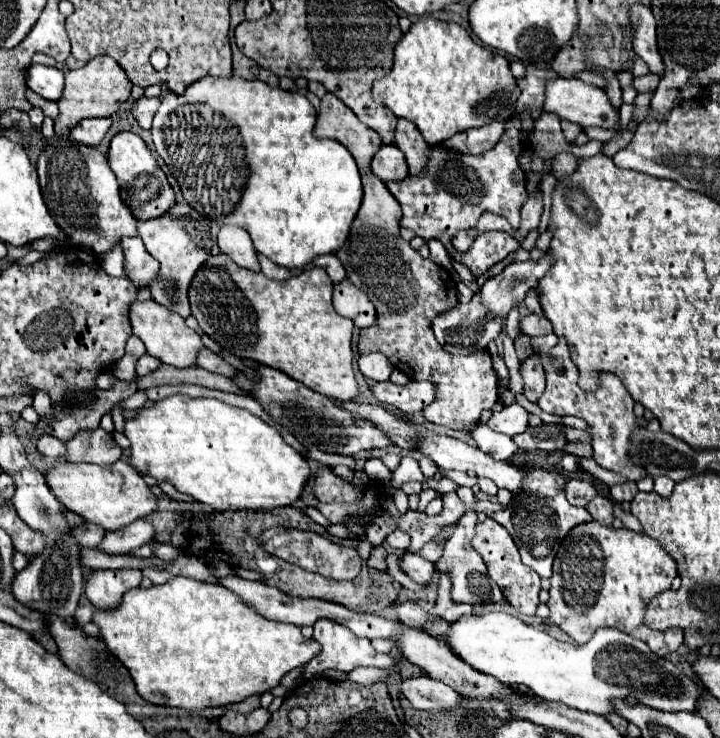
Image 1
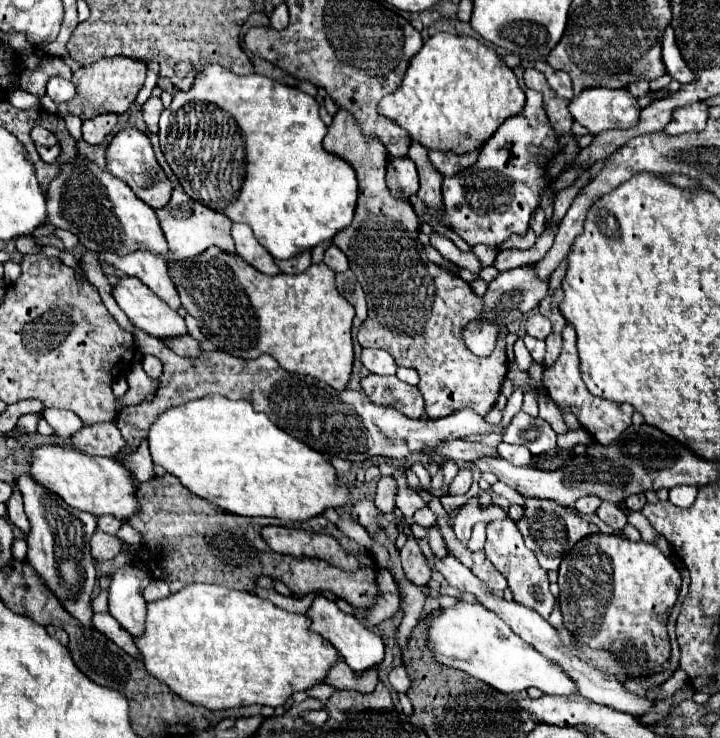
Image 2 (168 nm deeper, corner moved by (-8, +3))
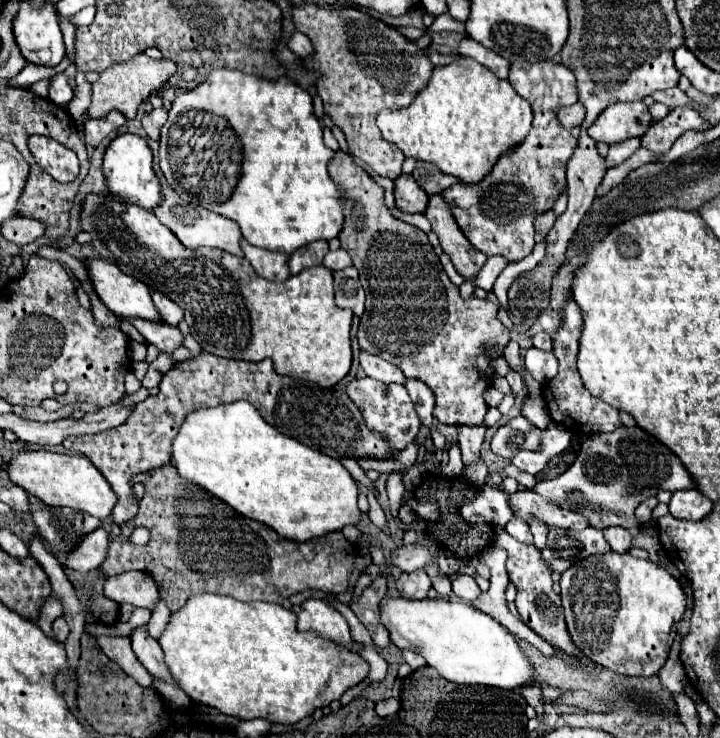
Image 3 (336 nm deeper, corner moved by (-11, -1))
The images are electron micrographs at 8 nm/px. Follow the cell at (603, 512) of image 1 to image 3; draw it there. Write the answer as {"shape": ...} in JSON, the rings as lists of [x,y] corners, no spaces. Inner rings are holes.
{"shape":[[[604,528],[604,536],[614,552],[626,552],[630,548],[630,532],[624,528]]]}

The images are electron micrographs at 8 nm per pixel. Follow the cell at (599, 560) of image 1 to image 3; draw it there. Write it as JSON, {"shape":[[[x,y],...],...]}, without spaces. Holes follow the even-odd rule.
{"shape":[[[606,552],[604,556],[588,556],[562,572],[562,604],[568,634],[574,646],[592,662],[626,676],[654,676],[670,654],[670,632],[682,620],[686,610],[686,594],[680,582],[660,564],[648,558],[634,558],[628,552]]]}

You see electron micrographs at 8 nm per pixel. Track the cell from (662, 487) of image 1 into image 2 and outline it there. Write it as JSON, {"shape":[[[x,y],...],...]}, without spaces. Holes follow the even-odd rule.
{"shape":[[[677,486],[669,490],[669,502],[679,508],[689,508],[697,498],[697,486]]]}

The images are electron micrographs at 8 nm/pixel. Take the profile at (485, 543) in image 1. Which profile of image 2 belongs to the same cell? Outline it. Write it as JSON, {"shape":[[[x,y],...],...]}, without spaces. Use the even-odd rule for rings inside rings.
{"shape":[[[509,518],[505,520],[495,520],[487,524],[487,542],[485,542],[485,554],[487,558],[493,562],[493,566],[497,570],[503,572],[503,576],[509,582],[509,588],[513,592],[513,600],[517,604],[523,604],[531,610],[535,610],[537,614],[541,614],[545,620],[549,618],[549,614],[555,608],[555,596],[549,592],[549,578],[547,572],[539,566],[535,554],[523,544],[521,532],[517,528],[517,524]]]}

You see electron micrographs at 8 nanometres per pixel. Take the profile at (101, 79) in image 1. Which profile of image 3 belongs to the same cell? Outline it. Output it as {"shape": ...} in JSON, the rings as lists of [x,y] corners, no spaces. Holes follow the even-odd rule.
{"shape":[[[138,54],[124,64],[112,64],[112,68],[106,68],[100,78],[92,82],[92,104],[88,108],[88,118],[104,118],[108,112],[118,110],[128,120],[132,120],[136,116],[138,106],[150,94],[158,94],[174,72],[176,64],[172,60],[152,60],[146,54]]]}

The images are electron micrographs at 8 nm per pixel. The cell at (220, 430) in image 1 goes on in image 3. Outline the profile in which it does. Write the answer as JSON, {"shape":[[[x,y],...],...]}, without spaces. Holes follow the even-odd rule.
{"shape":[[[246,400],[188,412],[172,440],[172,464],[184,480],[206,488],[206,492],[228,502],[242,516],[274,528],[284,538],[304,542],[334,530],[342,530],[346,524],[356,524],[360,520],[360,508],[356,504],[358,486],[340,460],[324,456],[322,452],[316,452],[294,438],[284,436],[272,428]]]}

